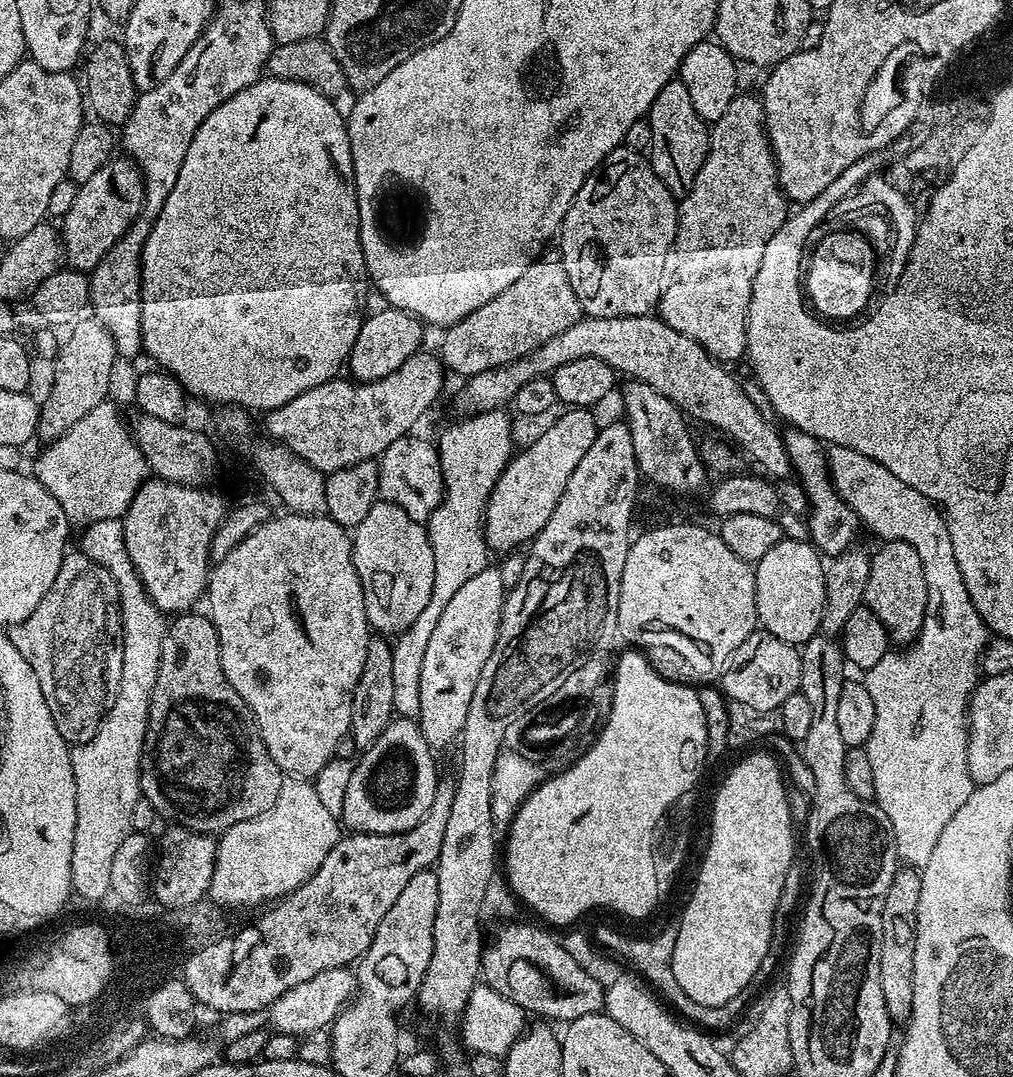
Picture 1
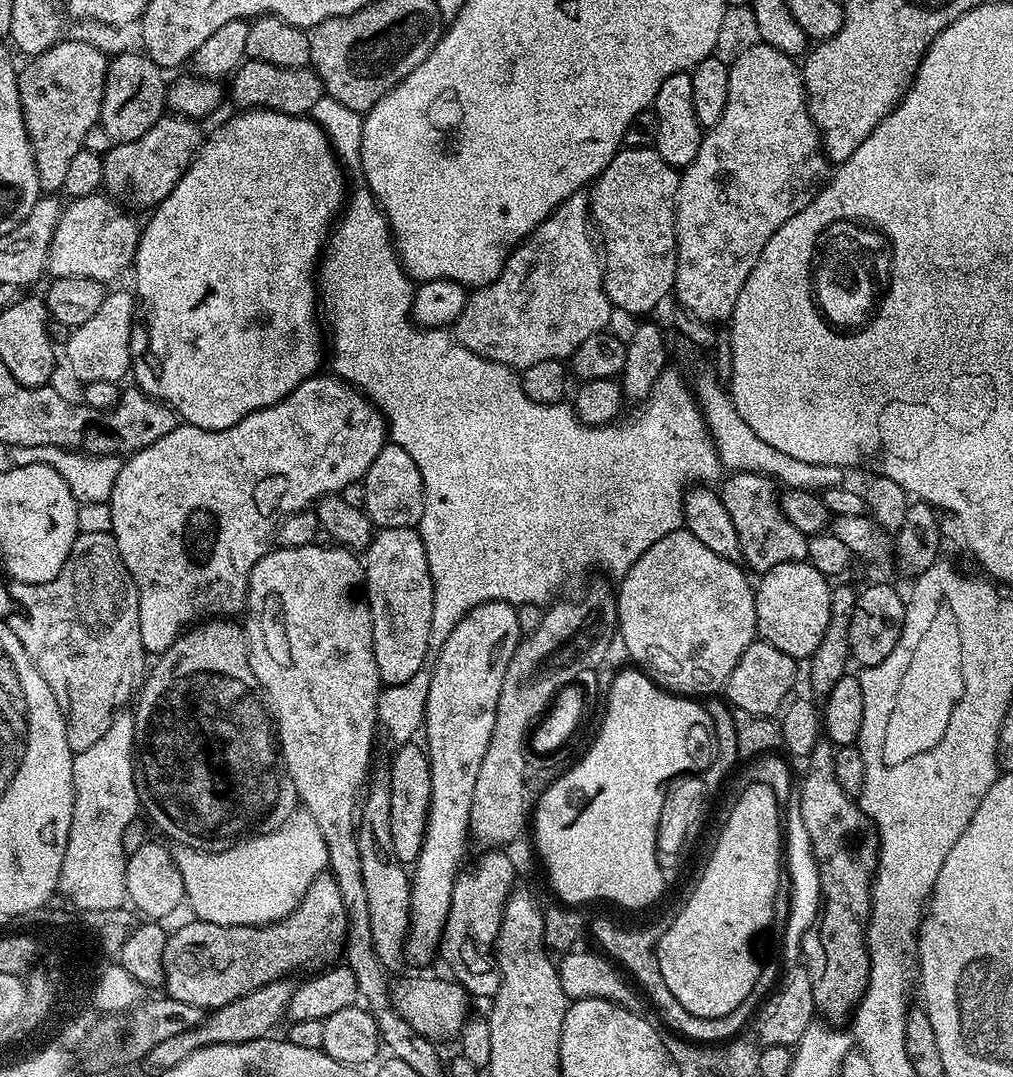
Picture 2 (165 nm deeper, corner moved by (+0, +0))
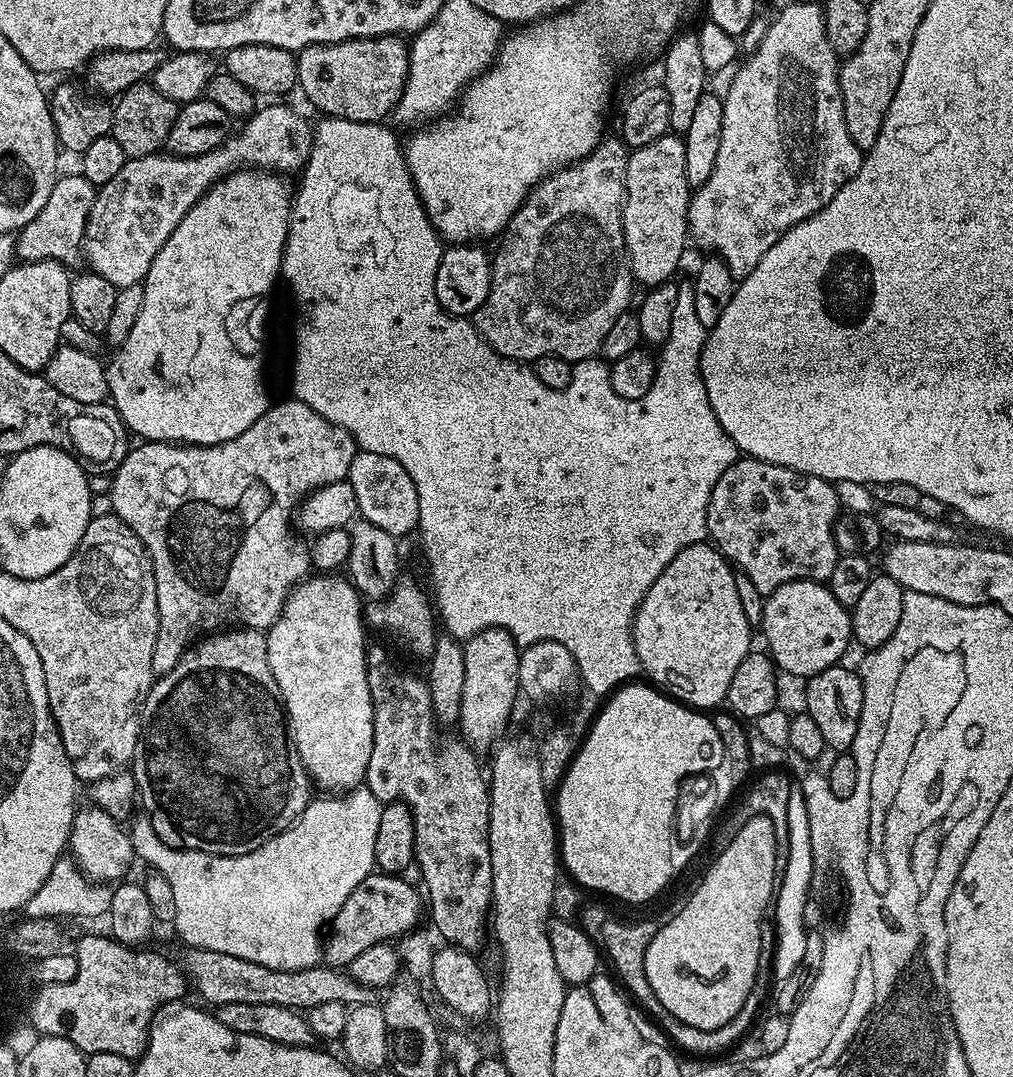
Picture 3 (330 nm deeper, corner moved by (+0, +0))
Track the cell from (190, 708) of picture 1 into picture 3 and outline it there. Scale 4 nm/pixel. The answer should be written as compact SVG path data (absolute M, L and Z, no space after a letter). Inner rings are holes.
M237 627L235 630L221 630L208 634L192 645L182 654L178 666L153 683L144 706L140 709L140 737L134 750L134 758L130 765L132 777L136 780L139 803L144 803L143 811L154 826L154 834L163 844L172 848L189 848L195 852L208 852L212 856L241 856L262 846L279 832L285 832L306 810L308 803L314 798L312 777L302 766L298 754L288 739L288 722L284 715L284 699L278 690L278 682L274 682L274 674L270 674L270 662L266 658L267 635L255 628Z

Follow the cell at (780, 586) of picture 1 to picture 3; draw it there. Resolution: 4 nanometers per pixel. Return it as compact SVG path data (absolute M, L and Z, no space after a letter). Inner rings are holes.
M795 580L778 586L766 597L759 627L764 631L767 651L781 673L807 678L841 663L848 643L853 643L852 613L834 598L827 583Z

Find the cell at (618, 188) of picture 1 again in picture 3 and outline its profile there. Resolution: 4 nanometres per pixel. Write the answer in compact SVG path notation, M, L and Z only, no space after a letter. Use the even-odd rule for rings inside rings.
M669 134L658 138L658 142L650 142L650 146L633 148L628 153L628 165L626 166L626 182L624 183L624 249L628 251L628 263L632 270L635 283L643 286L655 286L673 279L676 267L680 264L680 259L684 256L684 243L689 243L690 233L688 230L688 202L690 199L690 189L686 178L686 146L679 135Z

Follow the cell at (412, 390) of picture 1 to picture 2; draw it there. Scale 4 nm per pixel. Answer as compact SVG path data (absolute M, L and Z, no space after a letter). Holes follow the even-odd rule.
M313 374L300 383L295 390L292 391L286 398L282 398L277 404L271 404L269 408L263 408L257 412L251 412L246 418L239 420L234 426L229 428L223 428L217 432L208 432L205 428L199 428L193 424L186 424L183 422L177 423L176 428L166 434L165 437L158 438L152 445L146 446L139 452L133 452L127 457L120 465L120 473L118 478L114 482L114 490L112 491L112 498L110 501L110 514L112 515L112 536L116 539L116 545L120 551L120 557L122 562L126 566L126 570L130 570L130 578L134 578L136 583L136 589L138 590L138 630L142 634L142 646L144 647L145 653L148 654L159 654L167 650L177 638L180 633L185 631L189 626L195 625L197 622L203 621L205 618L232 618L235 617L235 612L243 613L245 611L248 602L248 575L251 574L252 568L257 564L258 561L267 554L274 544L274 519L272 515L275 512L279 514L287 514L289 512L302 512L311 509L315 505L316 501L321 496L327 496L329 494L340 494L343 493L346 486L351 484L359 484L364 479L366 470L370 470L370 462L374 462L374 458L378 458L378 454L383 450L386 443L386 421L384 415L381 414L380 409L364 395L363 392L359 392L358 389L353 388L351 384L346 380L337 378L335 375L327 374Z

